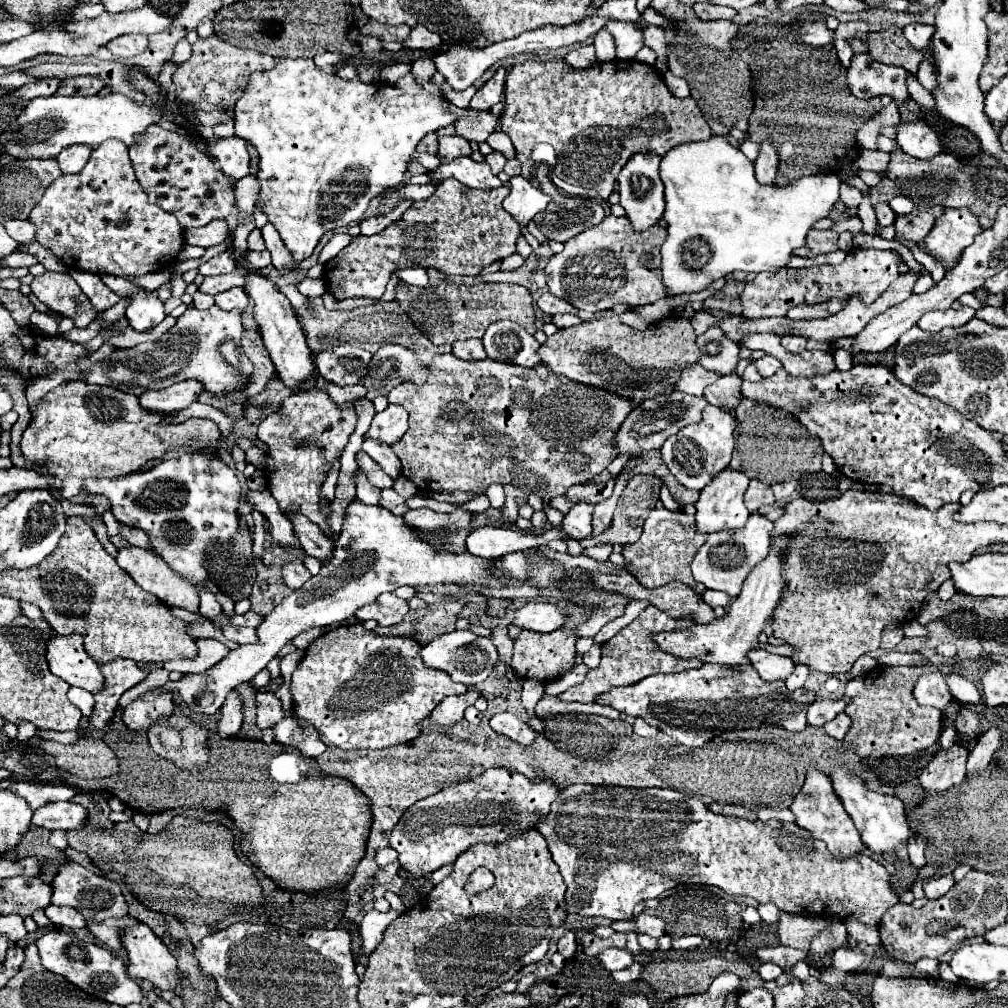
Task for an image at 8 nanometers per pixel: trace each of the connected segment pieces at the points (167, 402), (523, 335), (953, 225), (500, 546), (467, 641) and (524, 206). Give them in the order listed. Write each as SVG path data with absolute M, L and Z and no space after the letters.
M184 380L162 390L144 392L140 396L140 404L152 412L174 412L184 410L186 406L196 402L202 392L204 386L198 380Z
M508 320L494 322L486 328L482 342L486 356L498 362L510 362L526 368L542 362L538 356L540 344L520 324Z
M946 208L944 216L936 220L932 232L928 232L928 236L924 238L924 244L936 260L940 260L942 264L952 264L980 232L982 228L978 224L978 218L968 208Z
M484 526L474 530L468 540L468 552L480 558L502 558L506 554L518 552L518 550L528 550L534 548L538 544L548 544L550 540L562 540L562 534L558 534L556 530L544 532L542 536L534 536L528 532L522 532L518 528L492 528L492 526Z
M454 630L450 634L438 636L430 644L426 644L422 648L422 660L430 668L446 670L452 676L452 680L456 680L456 682L462 682L466 686L478 686L492 674L492 670L498 662L498 652L490 638L476 636L470 630Z
M514 176L510 178L510 194L502 206L510 216L516 218L518 226L524 228L538 212L548 206L548 200L550 196L542 194L528 180L524 180L522 176Z

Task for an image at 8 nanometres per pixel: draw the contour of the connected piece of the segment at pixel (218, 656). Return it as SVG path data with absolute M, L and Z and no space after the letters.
M198 638L196 644L198 644L198 656L194 660L170 660L170 662L164 664L164 668L168 672L180 672L180 674L204 672L204 670L212 668L216 662L220 662L228 654L228 648L218 640Z

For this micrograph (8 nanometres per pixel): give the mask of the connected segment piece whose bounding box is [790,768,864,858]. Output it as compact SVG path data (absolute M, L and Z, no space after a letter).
M810 768L806 774L806 784L802 786L800 794L794 798L790 810L796 816L796 824L806 828L808 832L812 832L812 836L824 840L828 844L828 850L838 856L838 858L848 858L852 854L860 854L864 852L864 844L860 840L858 830L854 828L852 818L846 814L842 802L838 800L838 796L832 790L832 784L828 782L828 776L822 774L816 768Z

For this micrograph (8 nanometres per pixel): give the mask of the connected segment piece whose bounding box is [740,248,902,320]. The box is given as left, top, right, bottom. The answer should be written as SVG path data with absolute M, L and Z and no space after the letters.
M854 248L848 252L846 260L838 266L812 266L802 270L782 268L776 274L762 272L752 282L744 286L742 292L742 316L754 320L764 316L786 316L786 312L798 304L820 304L832 298L852 298L858 296L864 304L872 304L898 276L900 256L892 250L874 250L874 248Z

